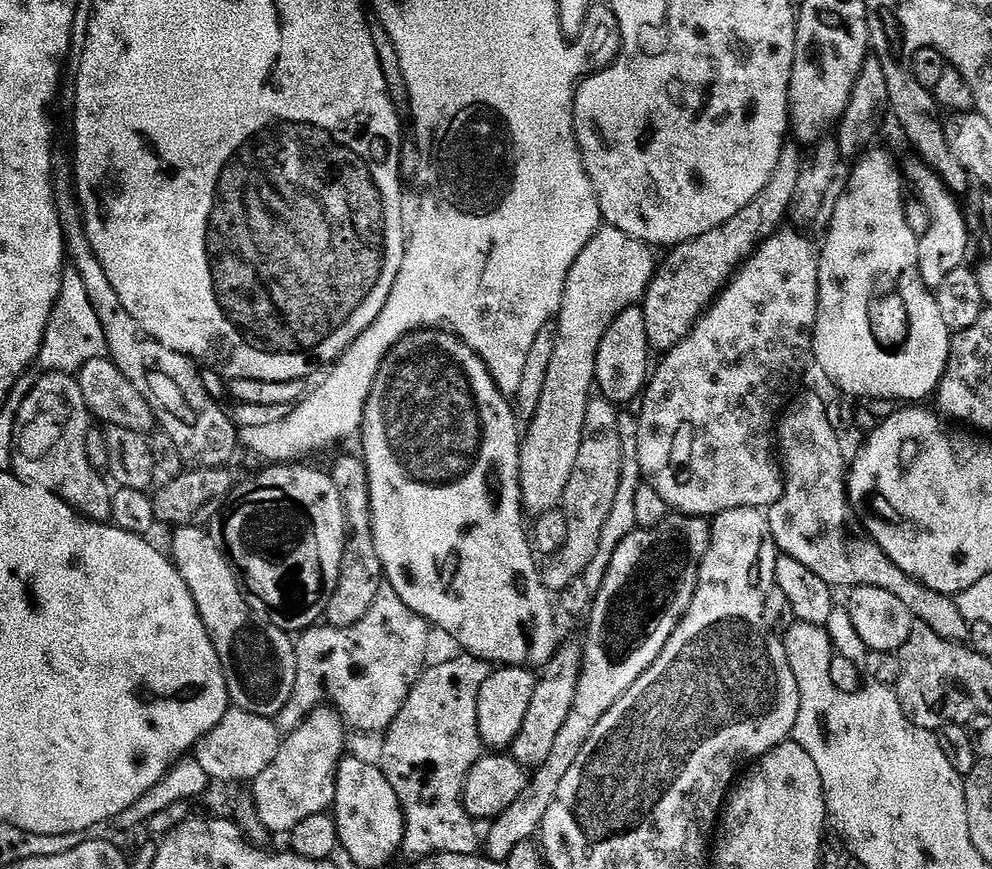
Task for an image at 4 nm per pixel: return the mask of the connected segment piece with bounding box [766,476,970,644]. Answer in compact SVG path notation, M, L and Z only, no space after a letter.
M794 476L794 480L792 480L792 484L787 484L784 487L784 492L781 496L781 499L782 501L784 501L784 504L782 504L782 510L771 510L769 508L767 509L766 517L767 517L767 529L768 529L769 537L771 538L771 541L774 540L775 544L780 548L778 550L783 555L790 556L794 558L794 560L798 560L798 562L802 562L804 566L806 566L807 568L810 568L812 572L817 574L817 576L820 576L820 578L822 578L822 580L824 580L830 587L833 587L835 589L839 590L839 588L844 588L843 590L851 590L855 587L860 587L862 585L872 585L875 588L882 588L890 594L894 594L896 598L901 599L902 604L906 606L906 608L912 612L912 615L915 619L924 621L926 624L928 624L930 628L932 628L932 630L934 630L936 634L941 636L943 639L951 640L953 642L959 642L963 644L970 642L969 640L970 626L967 620L964 618L959 606L956 604L958 602L951 596L946 596L941 594L940 591L930 590L930 588L926 587L925 584L917 582L917 580L913 579L913 577L910 575L906 575L905 572L896 563L894 563L893 560L889 556L887 556L886 553L882 551L879 546L876 545L875 541L868 539L865 542L865 544L854 544L854 546L850 548L850 546L848 546L848 544L844 542L844 538L828 538L828 542L826 542L826 544L824 544L824 540L822 540L822 542L820 542L820 540L816 540L816 542L814 542L814 540L810 540L810 538L812 538L812 536L814 536L814 534L816 534L818 530L824 530L824 528L828 528L828 534L830 534L830 536L838 536L838 532L840 532L840 528L838 528L838 526L842 526L842 524L844 524L844 516L846 516L846 511L851 509L851 504L848 501L846 482L838 482L838 480L836 480L836 482L834 482L834 486L832 486L832 494L814 494L814 498L808 498L808 484L804 484L804 482L800 482L800 480L798 480L798 476Z

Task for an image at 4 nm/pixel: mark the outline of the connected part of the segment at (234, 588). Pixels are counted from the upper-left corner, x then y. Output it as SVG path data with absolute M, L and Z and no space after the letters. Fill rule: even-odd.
M181 525L173 531L175 532L172 542L173 552L170 554L191 591L203 624L207 628L207 633L210 634L215 652L222 662L228 662L240 632L250 620L247 595L222 548L213 540L207 529L203 527L200 529L194 525Z

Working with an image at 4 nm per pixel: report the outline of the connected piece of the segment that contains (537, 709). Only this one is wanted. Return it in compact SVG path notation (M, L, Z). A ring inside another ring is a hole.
M576 639L568 640L565 643L563 641L557 647L555 655L543 665L542 671L545 672L545 678L541 680L540 684L538 682L539 687L535 689L531 706L529 706L526 718L523 720L523 726L510 746L513 759L521 767L532 766L532 768L538 768L547 760L554 744L554 738L567 716L567 710L570 705L568 697L574 695L577 690L580 663L581 641ZM547 690L554 691L554 699L547 696Z

